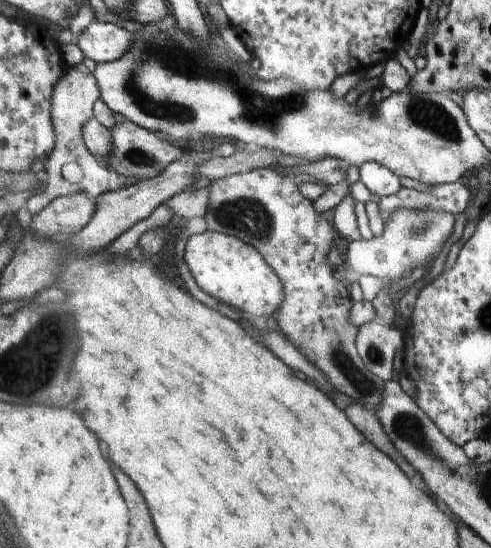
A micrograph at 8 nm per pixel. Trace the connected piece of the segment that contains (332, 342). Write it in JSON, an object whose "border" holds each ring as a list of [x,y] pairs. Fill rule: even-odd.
{"border":[[[255,169],[240,175],[228,175],[224,179],[212,180],[208,186],[208,193],[210,195],[206,205],[206,215],[203,217],[208,225],[207,229],[248,242],[248,245],[252,245],[264,257],[264,261],[275,269],[276,275],[280,278],[280,283],[284,286],[284,301],[274,317],[278,331],[282,331],[282,335],[308,361],[312,361],[318,367],[318,371],[322,371],[322,375],[330,381],[330,385],[336,391],[344,393],[372,411],[378,405],[382,405],[387,382],[370,373],[367,365],[364,365],[363,358],[358,357],[358,346],[355,341],[359,329],[356,325],[352,325],[350,293],[338,281],[338,273],[328,261],[328,251],[334,237],[334,231],[330,227],[332,223],[324,215],[316,217],[313,202],[302,197],[292,176],[279,175],[273,169]]]}

